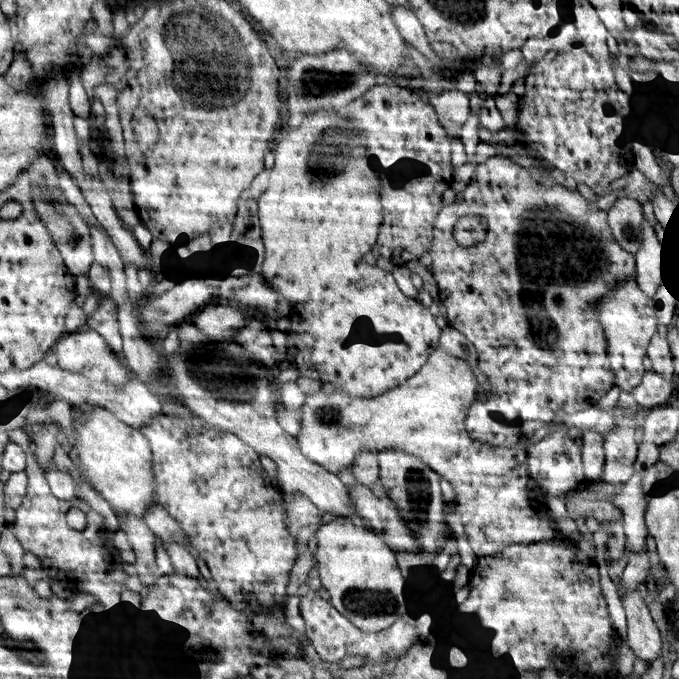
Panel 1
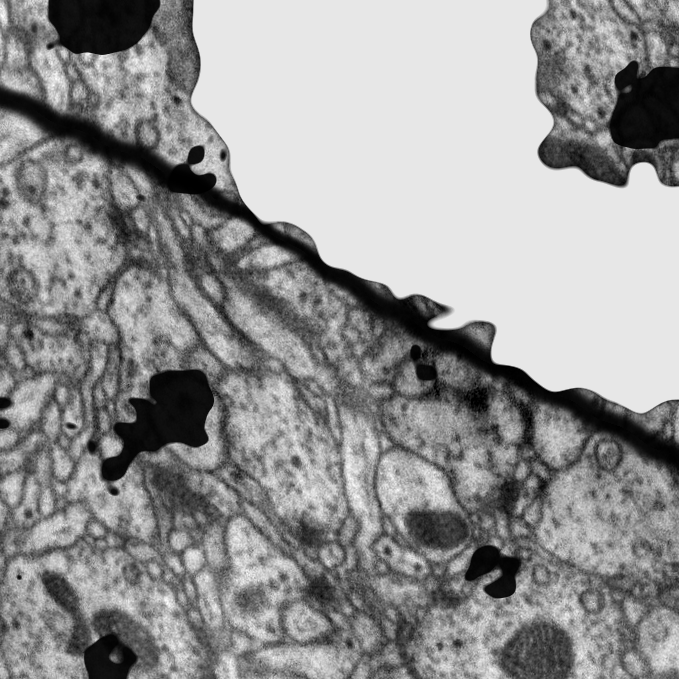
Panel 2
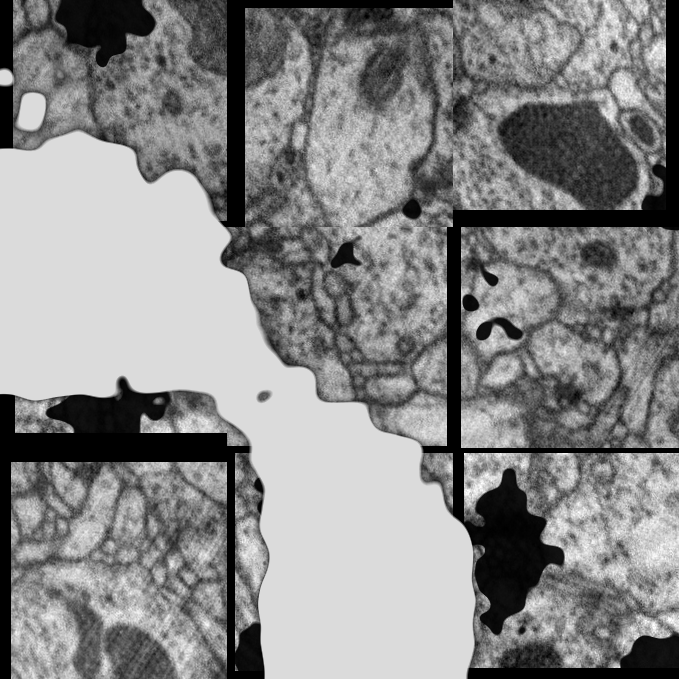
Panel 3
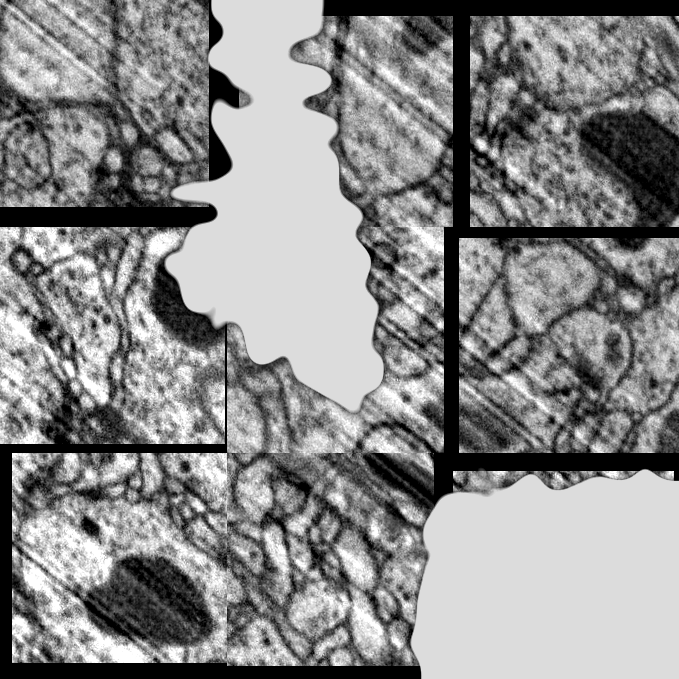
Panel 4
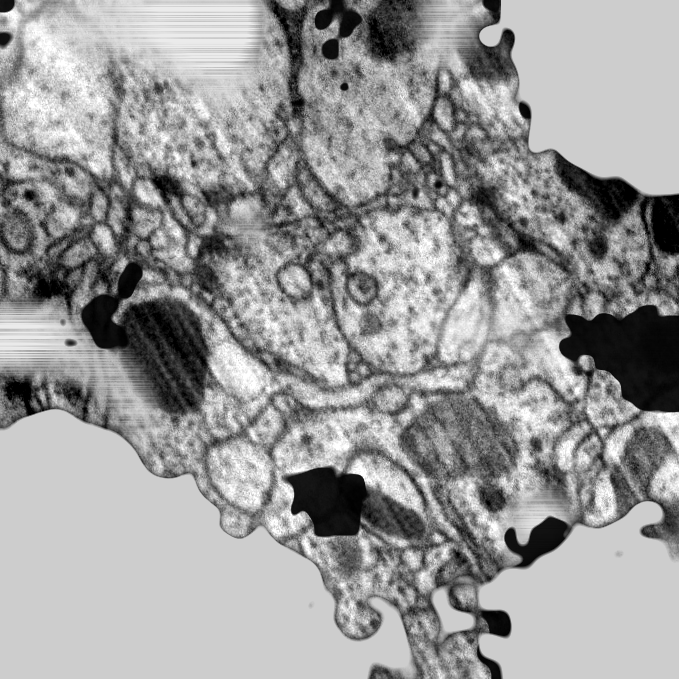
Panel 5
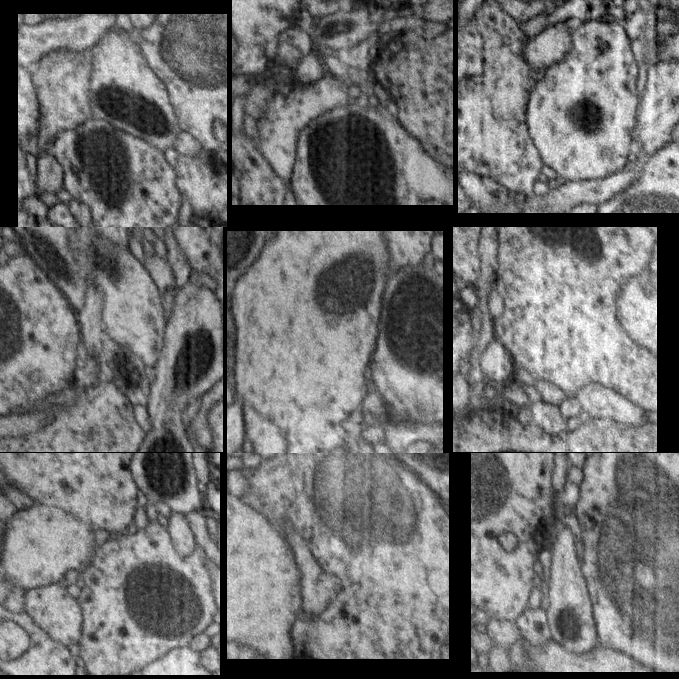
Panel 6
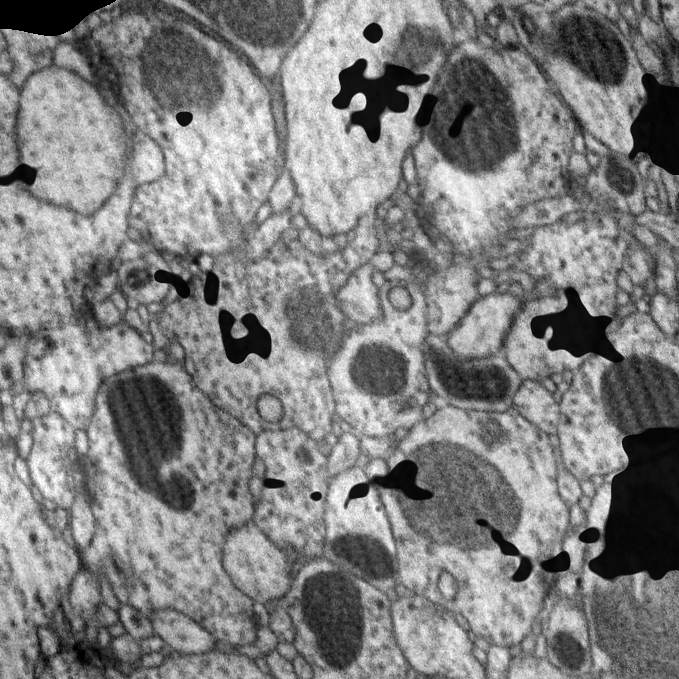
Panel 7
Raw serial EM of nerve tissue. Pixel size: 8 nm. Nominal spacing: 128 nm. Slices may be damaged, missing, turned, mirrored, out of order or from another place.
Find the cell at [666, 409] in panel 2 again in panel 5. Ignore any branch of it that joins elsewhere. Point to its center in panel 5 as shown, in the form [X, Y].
[668, 489]

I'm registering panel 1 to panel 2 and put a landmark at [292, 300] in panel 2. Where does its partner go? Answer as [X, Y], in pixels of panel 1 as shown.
[248, 362]

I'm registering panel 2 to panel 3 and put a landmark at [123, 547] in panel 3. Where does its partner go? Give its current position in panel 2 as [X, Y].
[117, 528]

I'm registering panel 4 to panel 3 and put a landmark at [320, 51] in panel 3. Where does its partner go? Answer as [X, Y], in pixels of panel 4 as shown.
[351, 22]

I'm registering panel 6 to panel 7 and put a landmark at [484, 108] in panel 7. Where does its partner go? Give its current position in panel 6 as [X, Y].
[436, 321]

